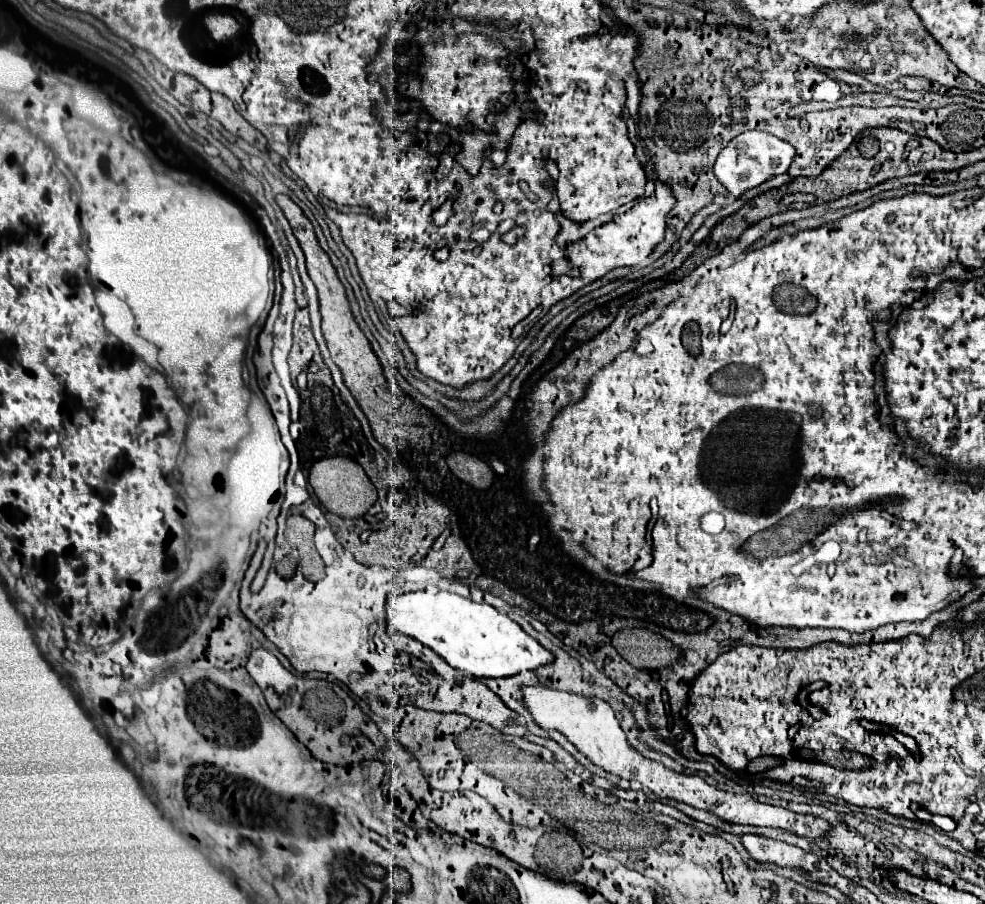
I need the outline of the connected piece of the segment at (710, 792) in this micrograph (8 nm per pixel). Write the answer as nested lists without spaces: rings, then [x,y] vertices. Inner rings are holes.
[[[525,686],[523,688],[523,700],[525,700],[533,720],[541,728],[555,728],[555,730],[563,732],[593,764],[597,764],[599,768],[603,768],[603,770],[607,770],[615,776],[621,776],[623,780],[635,780],[635,782],[643,784],[645,788],[649,788],[659,798],[673,798],[673,800],[691,804],[691,806],[701,808],[701,810],[711,810],[727,822],[777,826],[777,828],[785,828],[785,830],[791,830],[799,836],[809,836],[809,838],[817,838],[829,828],[829,824],[825,820],[817,818],[817,816],[795,814],[787,808],[763,804],[763,802],[755,800],[749,792],[743,792],[743,794],[723,792],[715,786],[709,786],[699,776],[685,776],[685,774],[669,770],[661,762],[645,758],[641,752],[637,752],[627,742],[625,732],[621,730],[619,722],[615,720],[613,708],[601,698],[585,698],[585,696],[569,694],[569,692],[557,692],[557,690],[547,690],[547,688]]]

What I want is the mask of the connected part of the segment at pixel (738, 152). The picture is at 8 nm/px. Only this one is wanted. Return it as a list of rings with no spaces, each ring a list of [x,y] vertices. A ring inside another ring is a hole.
[[[751,130],[751,132],[743,132],[739,136],[735,136],[717,156],[715,162],[715,176],[719,178],[719,182],[729,190],[731,196],[739,198],[745,190],[759,186],[761,182],[765,182],[767,178],[775,176],[775,174],[783,174],[791,160],[795,156],[795,148],[783,140],[779,140],[773,134],[767,132],[759,132],[759,130]]]

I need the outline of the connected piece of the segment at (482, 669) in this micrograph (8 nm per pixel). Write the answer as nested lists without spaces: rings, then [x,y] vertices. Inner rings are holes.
[[[409,592],[389,598],[387,606],[389,630],[409,634],[431,646],[453,668],[473,678],[509,678],[519,672],[535,672],[541,666],[553,664],[555,654],[531,638],[517,622],[497,612],[485,602],[473,602],[451,592]]]

